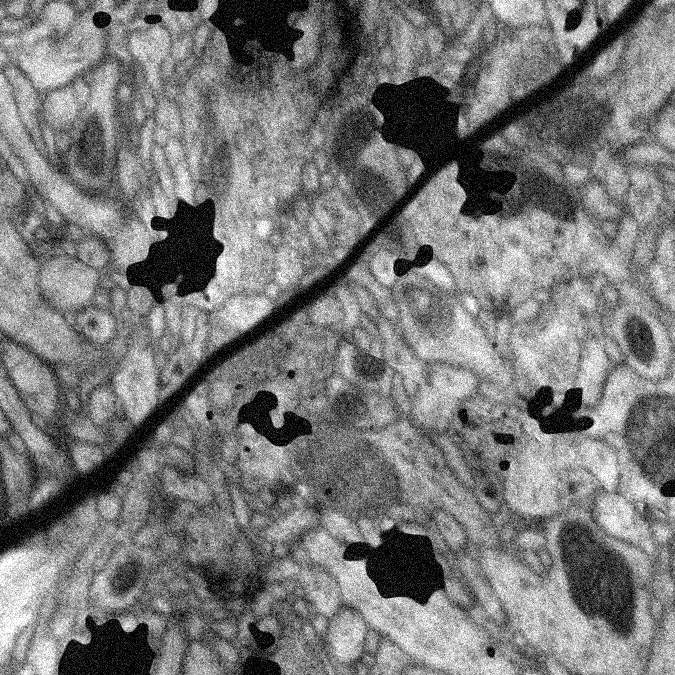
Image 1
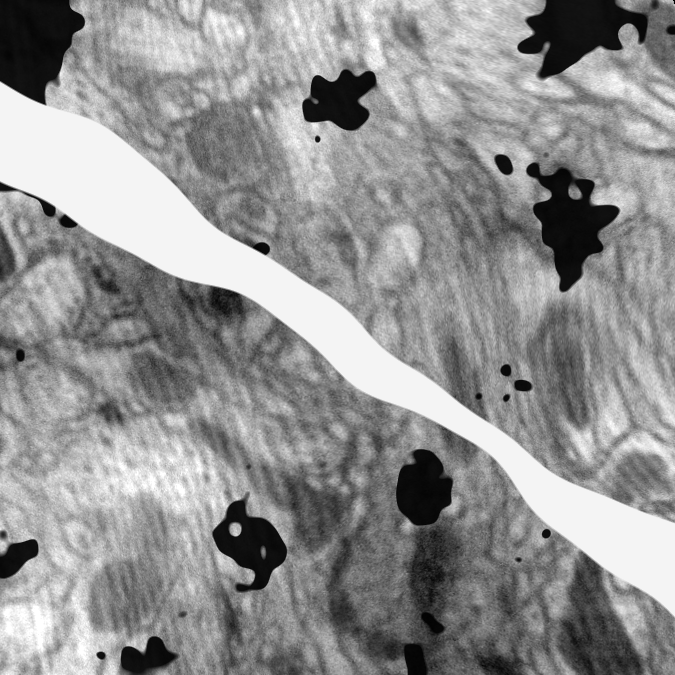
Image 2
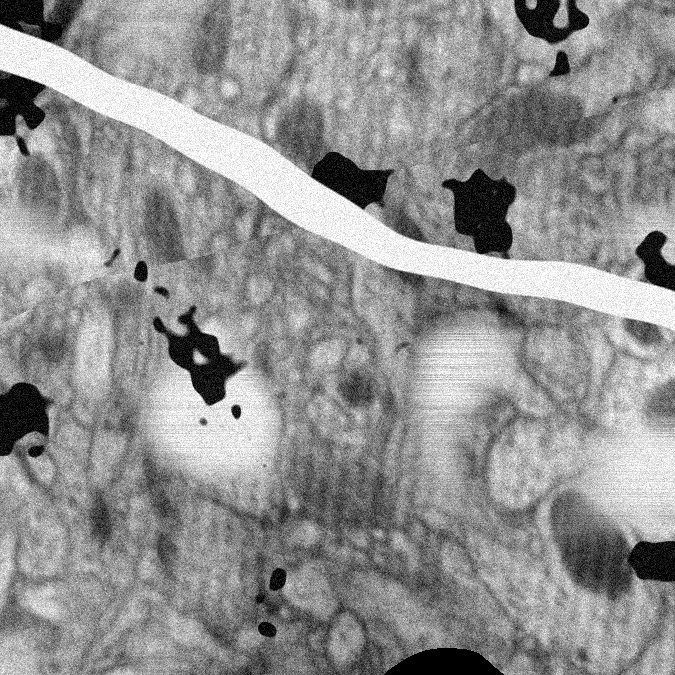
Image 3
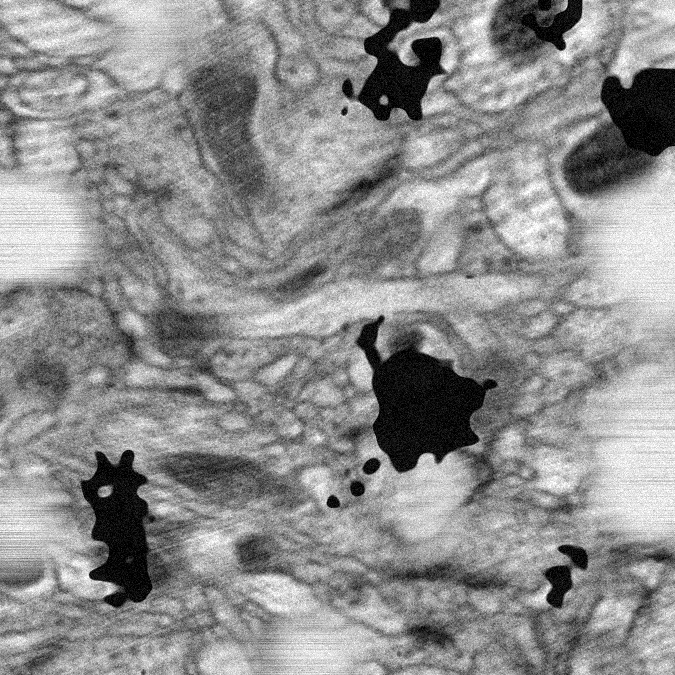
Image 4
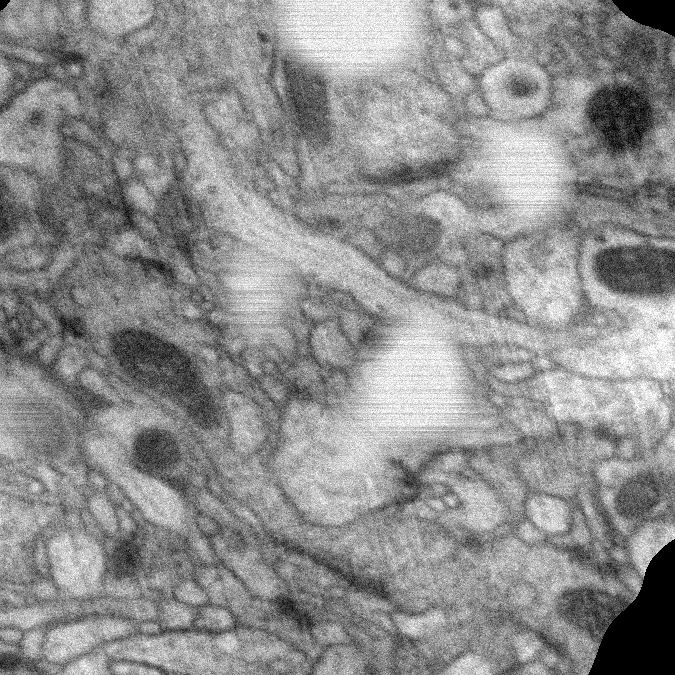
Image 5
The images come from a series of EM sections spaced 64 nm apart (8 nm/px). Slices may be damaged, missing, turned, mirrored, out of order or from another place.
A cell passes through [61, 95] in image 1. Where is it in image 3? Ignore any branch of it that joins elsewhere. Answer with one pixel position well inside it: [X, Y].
[0, 151]

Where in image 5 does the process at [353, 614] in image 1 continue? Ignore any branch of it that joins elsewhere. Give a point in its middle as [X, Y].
[551, 516]

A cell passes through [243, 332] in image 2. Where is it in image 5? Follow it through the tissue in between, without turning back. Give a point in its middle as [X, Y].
[328, 346]

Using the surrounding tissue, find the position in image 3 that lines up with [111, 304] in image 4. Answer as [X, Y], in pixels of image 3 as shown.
[294, 65]

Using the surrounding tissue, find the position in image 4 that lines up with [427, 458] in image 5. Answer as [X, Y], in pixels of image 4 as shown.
[488, 438]

